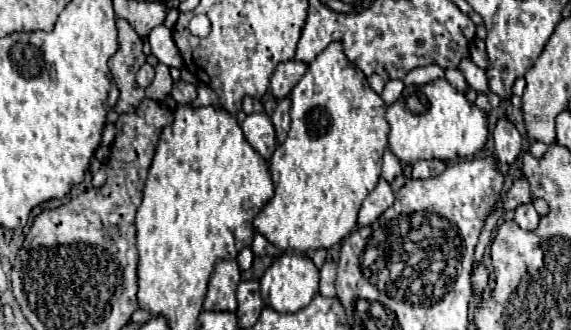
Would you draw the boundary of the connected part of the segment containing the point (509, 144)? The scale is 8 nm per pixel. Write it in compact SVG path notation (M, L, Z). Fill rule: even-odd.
M498 120L494 128L496 156L502 164L514 164L522 154L522 136L508 120Z

